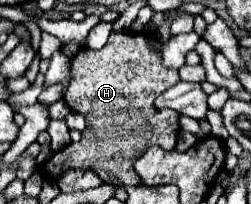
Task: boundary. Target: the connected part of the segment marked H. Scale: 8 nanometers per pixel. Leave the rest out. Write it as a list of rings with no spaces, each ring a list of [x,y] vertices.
[[[129,30],[111,32],[101,50],[85,46],[71,58],[71,82],[63,100],[71,110],[85,114],[87,128],[83,130],[83,140],[54,152],[41,166],[47,177],[56,179],[70,169],[105,170],[123,186],[139,186],[139,174],[133,168],[135,160],[155,144],[165,150],[175,148],[181,114],[171,108],[157,112],[153,102],[179,82],[179,74],[161,66],[161,56],[151,48],[149,36],[147,32]]]

